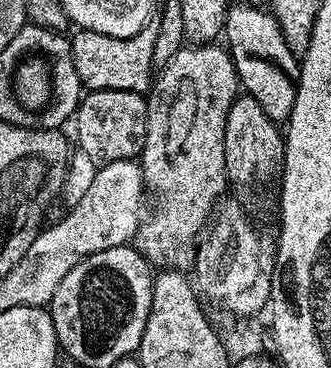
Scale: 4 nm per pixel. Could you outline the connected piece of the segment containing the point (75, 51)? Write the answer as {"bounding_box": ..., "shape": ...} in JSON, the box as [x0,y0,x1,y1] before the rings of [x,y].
{"bounding_box":[70,22,158,94],"shape":[[[149,22],[142,30],[138,30],[138,34],[125,40],[110,38],[87,30],[80,30],[75,34],[77,36],[73,35],[70,40],[72,61],[74,62],[74,70],[85,89],[93,92],[98,90],[126,90],[141,94],[149,91],[154,80],[154,65],[152,63],[154,42],[158,39],[155,23]]]}

